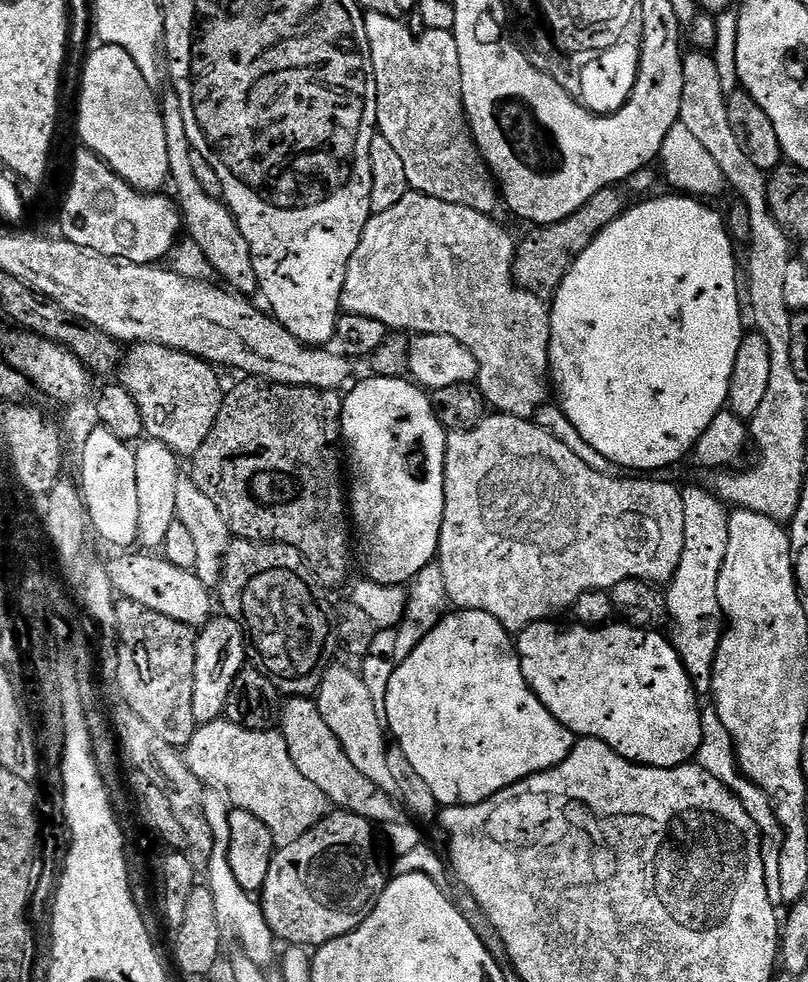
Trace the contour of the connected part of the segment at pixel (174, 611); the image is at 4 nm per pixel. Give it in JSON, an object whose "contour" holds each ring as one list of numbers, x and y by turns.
{"contour":[[130,552,107,561,105,568,113,591,123,599,132,600,135,604,154,610,154,614,166,614,194,630,199,630,212,619,212,596,209,585,201,584,195,571,180,569,160,554,140,554]]}

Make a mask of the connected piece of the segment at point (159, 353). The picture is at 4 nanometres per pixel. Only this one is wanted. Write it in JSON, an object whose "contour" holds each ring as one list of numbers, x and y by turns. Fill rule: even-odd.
{"contour":[[136,342,129,348,122,361,122,385,137,403,143,431,177,457,195,456,224,404,225,393,220,392,217,369,206,360,161,344]]}

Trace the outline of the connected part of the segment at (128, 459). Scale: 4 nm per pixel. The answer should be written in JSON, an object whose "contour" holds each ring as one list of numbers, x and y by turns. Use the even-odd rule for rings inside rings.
{"contour":[[97,426,86,441,82,464,78,469,79,491,88,509,91,527,108,544,117,544,118,549,128,550,137,543,136,528,136,475,134,452,125,441,119,440,103,426],[129,448,129,449,128,449]]}

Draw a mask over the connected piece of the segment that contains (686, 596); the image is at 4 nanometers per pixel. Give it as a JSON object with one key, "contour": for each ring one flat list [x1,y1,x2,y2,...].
{"contour":[[685,487,683,489,684,545,682,546,682,558,678,562,676,572,666,588,666,620,672,623,672,629,667,629,666,635,671,640,686,674,691,678,693,688,700,694,709,691,712,681,712,666,720,645,722,620,719,615,714,613,717,611,716,587,718,586,718,574,722,570,722,562,726,558,729,518,725,505,721,504,707,487,704,488,687,489]]}

